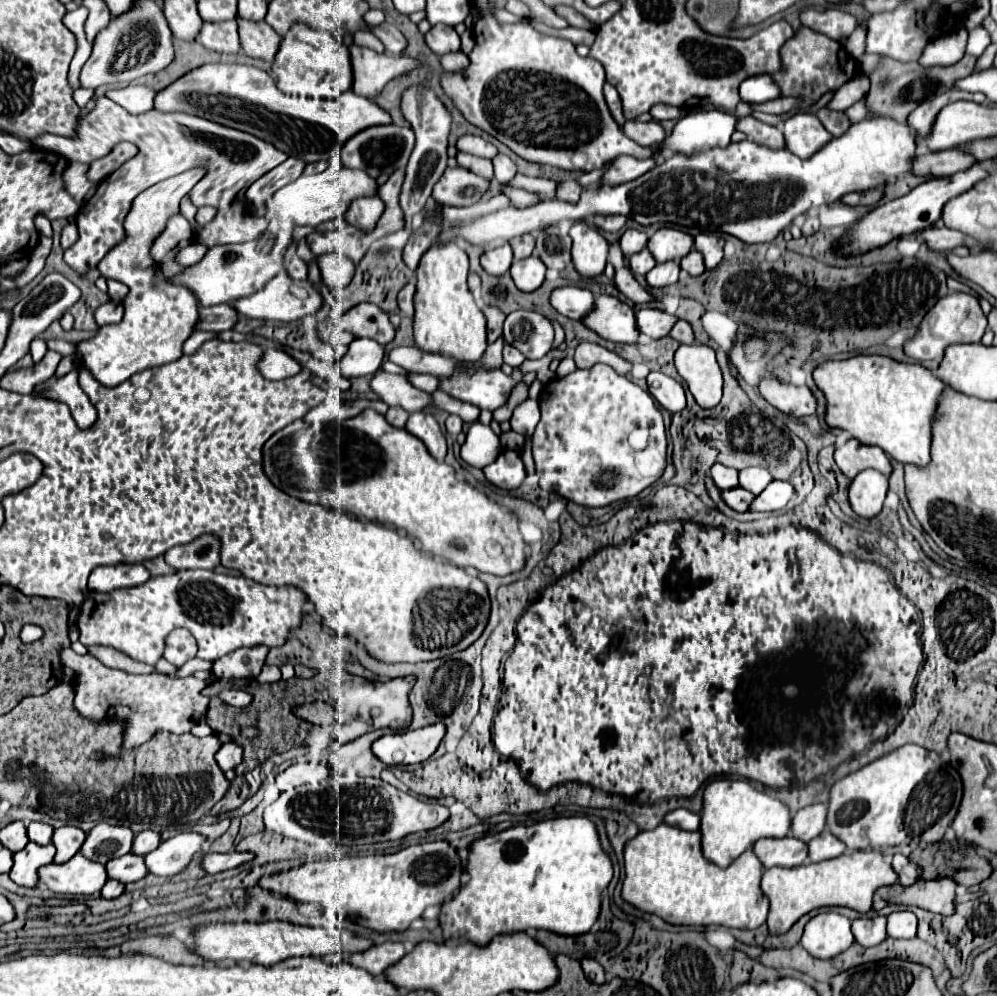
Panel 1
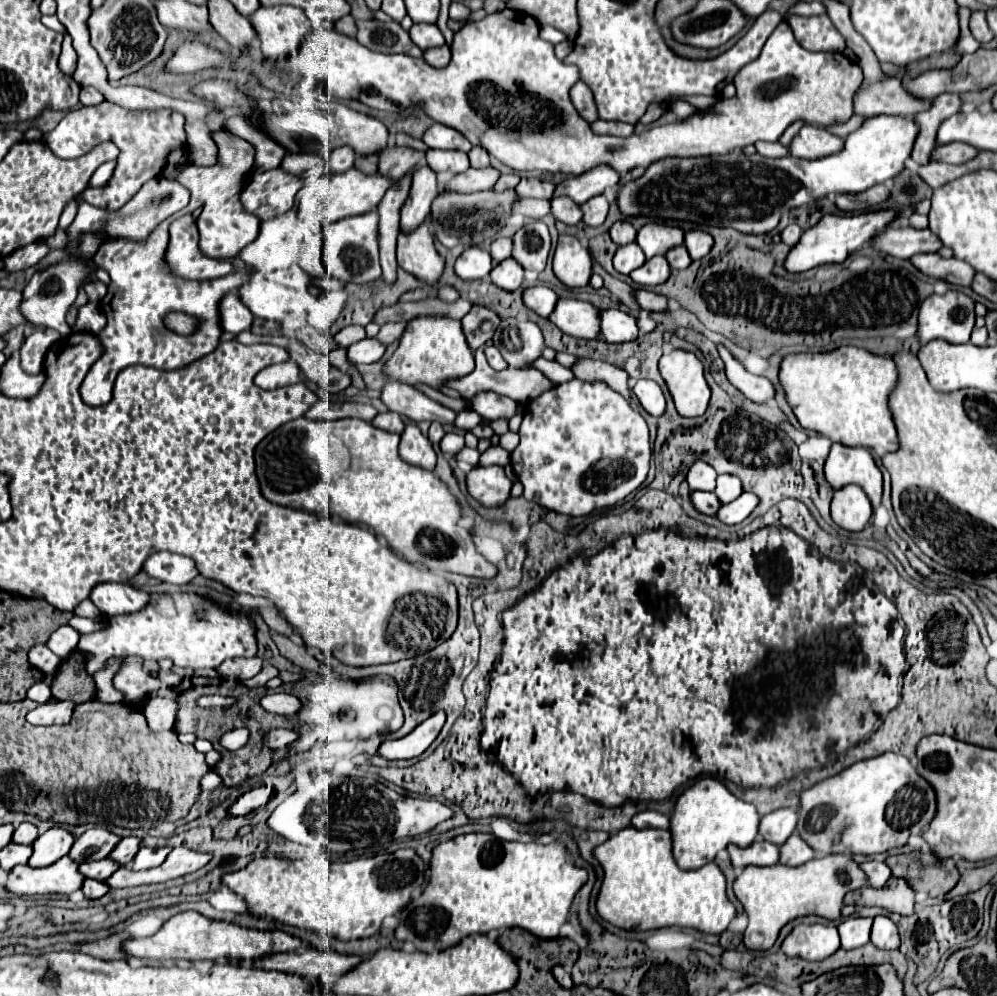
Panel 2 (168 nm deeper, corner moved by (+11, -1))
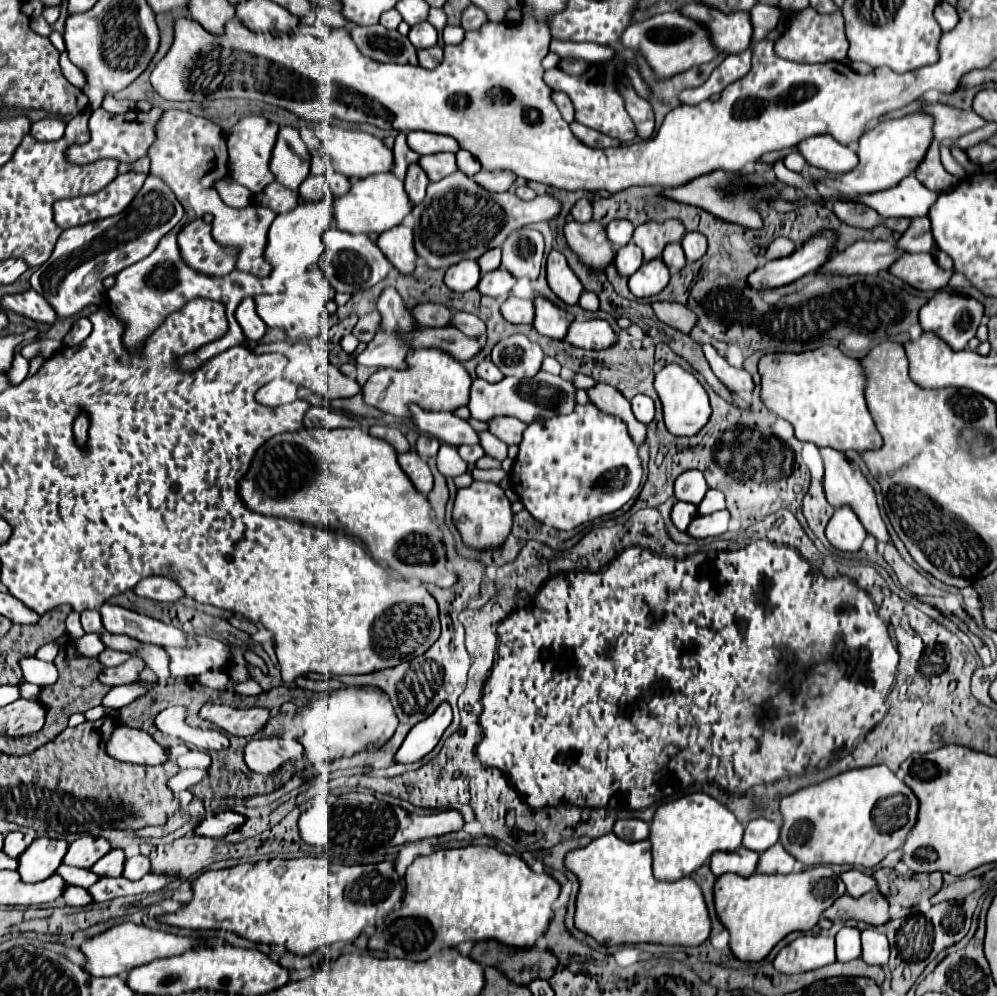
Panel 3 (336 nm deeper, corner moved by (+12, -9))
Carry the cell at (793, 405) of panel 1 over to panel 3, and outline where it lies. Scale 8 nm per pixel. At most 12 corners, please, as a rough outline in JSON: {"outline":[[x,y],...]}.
{"outline":[[712,344],[702,348],[712,372],[732,392],[752,392],[746,370],[736,370]]}

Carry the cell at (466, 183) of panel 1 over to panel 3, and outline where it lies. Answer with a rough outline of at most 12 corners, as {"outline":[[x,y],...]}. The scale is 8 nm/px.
{"outline":[[480,170],[474,182],[490,192],[506,192],[514,174]]}

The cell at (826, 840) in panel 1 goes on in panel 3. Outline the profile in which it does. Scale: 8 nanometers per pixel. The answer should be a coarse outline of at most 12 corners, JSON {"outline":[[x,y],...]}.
{"outline":[[778,842],[760,854],[760,874],[790,874],[796,858]]}

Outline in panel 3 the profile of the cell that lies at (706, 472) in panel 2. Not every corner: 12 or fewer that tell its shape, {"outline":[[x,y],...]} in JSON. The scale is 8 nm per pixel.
{"outline":[[700,470],[676,478],[674,496],[700,504],[708,484]]}

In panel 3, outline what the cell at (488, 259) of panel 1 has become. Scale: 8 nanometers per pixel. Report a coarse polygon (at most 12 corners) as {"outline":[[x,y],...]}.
{"outline":[[462,260],[446,270],[444,282],[454,292],[478,286],[476,260]]}

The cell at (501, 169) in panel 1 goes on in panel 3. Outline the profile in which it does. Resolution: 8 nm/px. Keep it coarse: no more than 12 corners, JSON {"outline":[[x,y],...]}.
{"outline":[[466,150],[456,154],[458,170],[474,176],[482,166]]}

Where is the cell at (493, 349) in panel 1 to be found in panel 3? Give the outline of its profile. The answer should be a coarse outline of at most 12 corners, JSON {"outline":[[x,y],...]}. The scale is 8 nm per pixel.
{"outline":[[534,378],[472,382],[472,418],[570,414],[570,380]]}

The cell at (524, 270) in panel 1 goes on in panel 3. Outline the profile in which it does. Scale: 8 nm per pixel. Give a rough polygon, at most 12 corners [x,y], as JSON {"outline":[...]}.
{"outline":[[504,268],[484,274],[478,290],[508,298],[516,280]]}

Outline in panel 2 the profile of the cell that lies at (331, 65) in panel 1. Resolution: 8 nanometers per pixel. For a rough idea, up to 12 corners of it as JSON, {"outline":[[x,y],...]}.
{"outline":[[295,6],[251,16],[265,58],[297,50],[311,30]]}

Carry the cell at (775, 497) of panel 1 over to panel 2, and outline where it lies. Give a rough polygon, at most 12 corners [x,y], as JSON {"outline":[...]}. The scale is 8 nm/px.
{"outline":[[745,492],[721,506],[715,516],[723,524],[739,524],[757,506],[755,494]]}

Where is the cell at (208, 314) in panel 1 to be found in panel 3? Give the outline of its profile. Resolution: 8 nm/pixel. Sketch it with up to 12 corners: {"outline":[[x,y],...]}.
{"outline":[[252,298],[236,308],[236,320],[248,340],[258,342],[266,324],[258,318]]}

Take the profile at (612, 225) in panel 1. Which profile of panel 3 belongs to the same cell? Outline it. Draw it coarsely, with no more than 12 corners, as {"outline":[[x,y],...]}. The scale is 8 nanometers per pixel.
{"outline":[[582,198],[570,210],[578,222],[592,220],[592,202]]}

